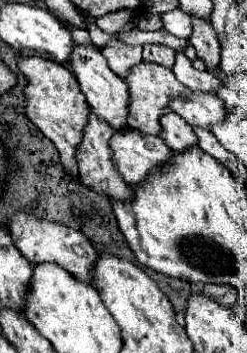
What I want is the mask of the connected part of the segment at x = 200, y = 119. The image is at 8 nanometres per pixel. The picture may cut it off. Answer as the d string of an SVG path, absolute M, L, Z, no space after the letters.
M192 93L188 101L172 101L172 109L192 127L210 129L226 117L226 105L218 95Z

